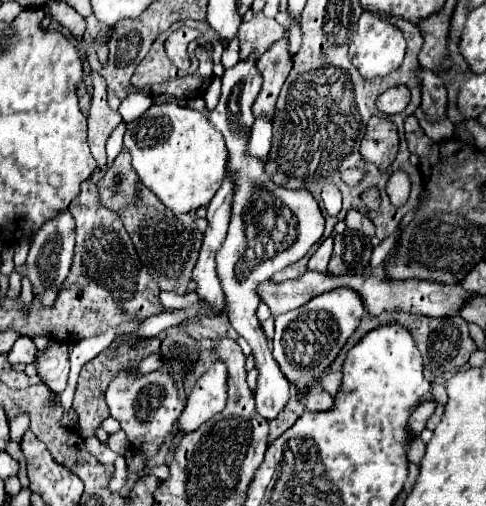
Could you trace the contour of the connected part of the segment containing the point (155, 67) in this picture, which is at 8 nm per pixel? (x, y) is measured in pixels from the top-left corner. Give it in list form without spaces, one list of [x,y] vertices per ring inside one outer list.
[[[166,32],[152,44],[150,52],[146,54],[146,58],[140,62],[140,66],[136,68],[134,76],[132,76],[132,86],[136,88],[150,88],[154,84],[172,80],[172,78],[182,78],[186,76],[186,72],[178,70],[164,52],[164,42],[166,42]]]

